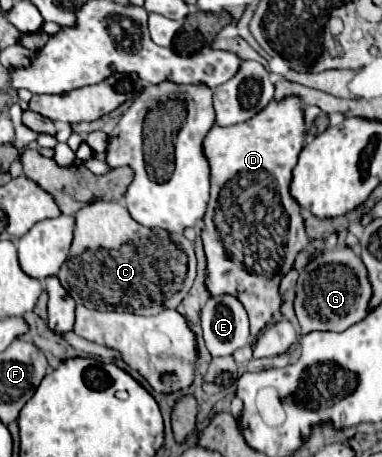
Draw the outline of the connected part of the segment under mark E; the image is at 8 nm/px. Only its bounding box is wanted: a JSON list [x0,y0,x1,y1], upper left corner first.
[201,295,249,357]

